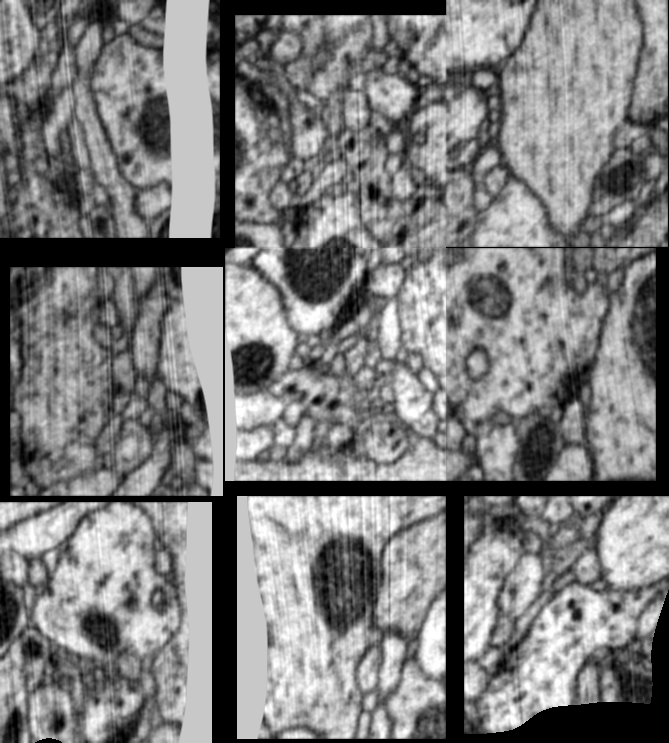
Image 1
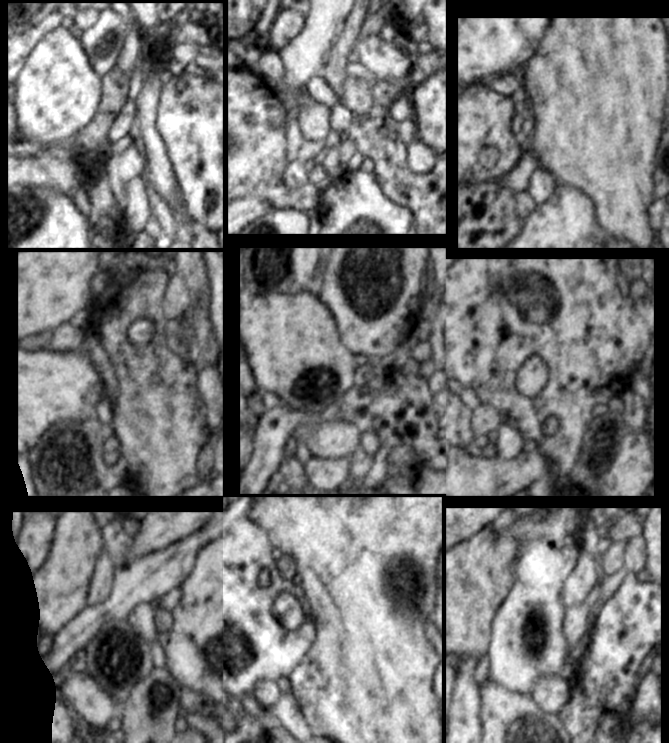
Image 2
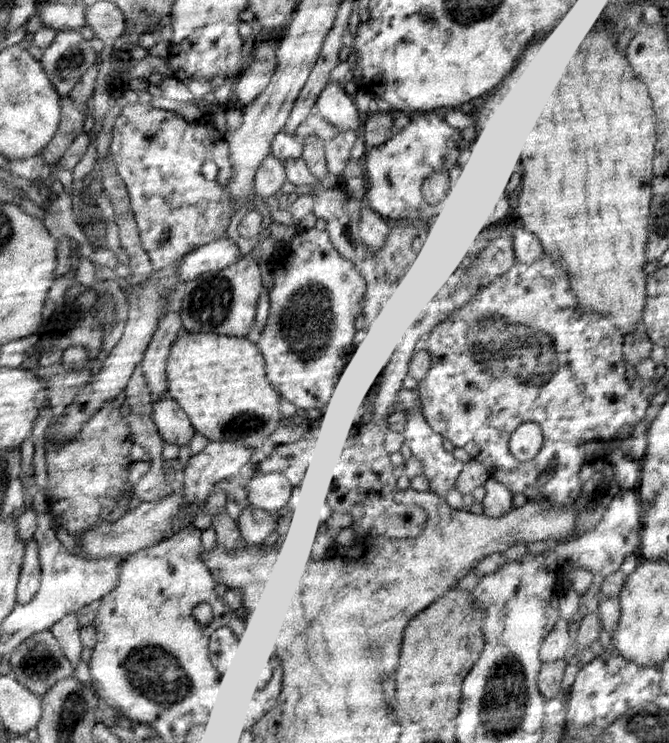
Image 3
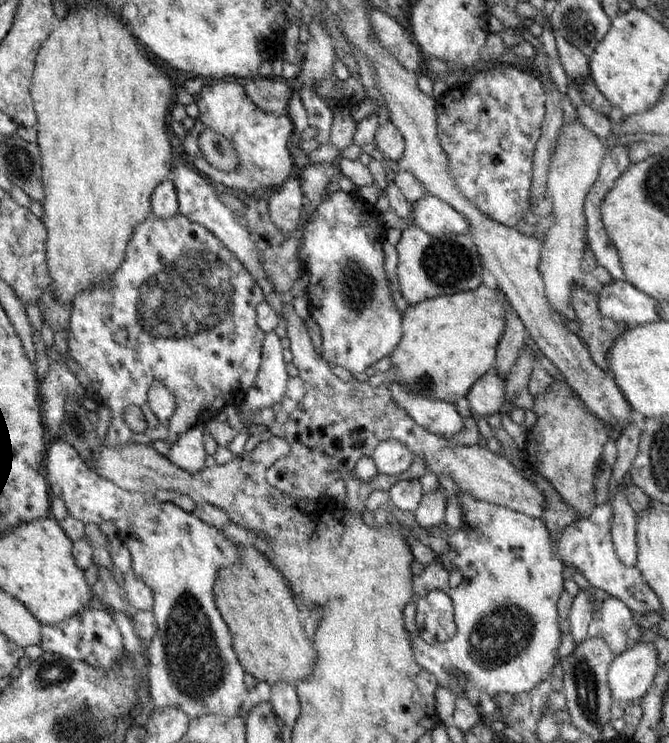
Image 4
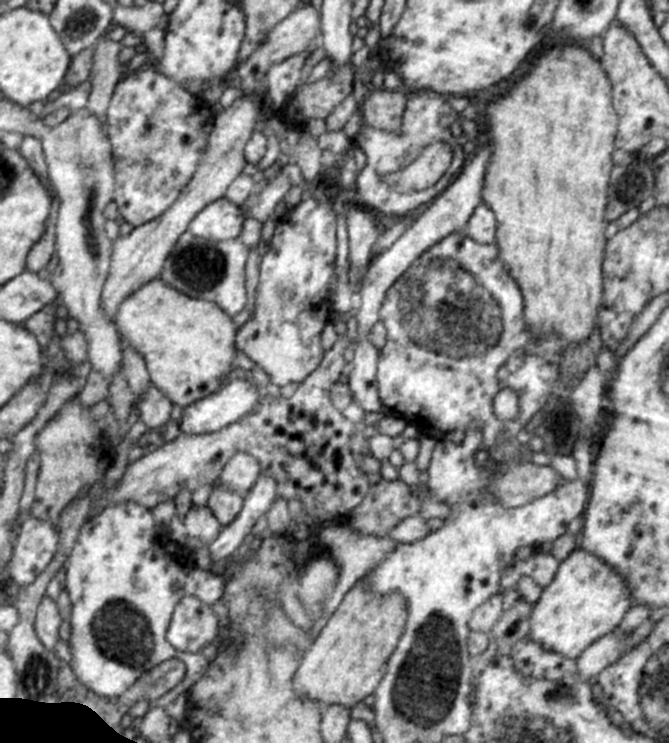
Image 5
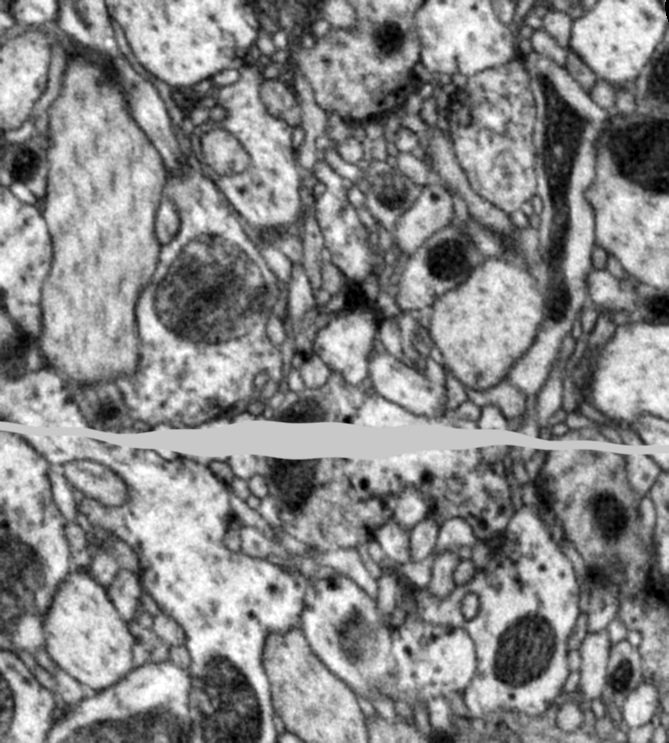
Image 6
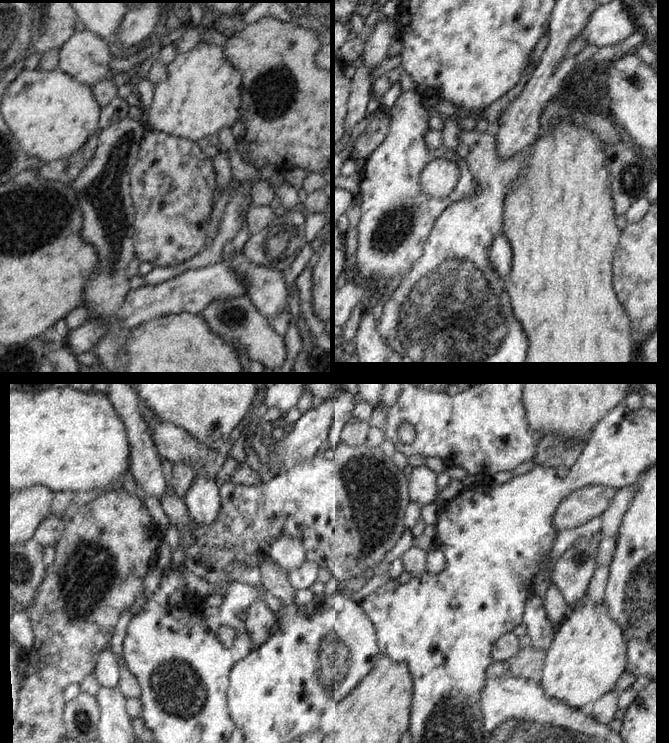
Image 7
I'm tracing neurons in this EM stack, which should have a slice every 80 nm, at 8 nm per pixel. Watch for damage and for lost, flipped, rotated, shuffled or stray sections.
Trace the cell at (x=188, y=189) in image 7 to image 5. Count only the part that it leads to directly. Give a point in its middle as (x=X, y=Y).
(x=158, y=131)

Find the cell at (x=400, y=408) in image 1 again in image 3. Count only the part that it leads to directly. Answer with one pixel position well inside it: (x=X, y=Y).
(x=442, y=469)

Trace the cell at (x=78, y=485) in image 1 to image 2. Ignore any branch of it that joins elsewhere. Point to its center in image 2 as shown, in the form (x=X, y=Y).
(x=176, y=521)

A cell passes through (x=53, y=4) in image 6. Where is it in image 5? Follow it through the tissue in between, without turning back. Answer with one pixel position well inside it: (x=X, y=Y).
(x=634, y=13)

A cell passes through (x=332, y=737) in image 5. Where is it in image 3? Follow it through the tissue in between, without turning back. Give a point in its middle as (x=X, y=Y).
(x=411, y=742)

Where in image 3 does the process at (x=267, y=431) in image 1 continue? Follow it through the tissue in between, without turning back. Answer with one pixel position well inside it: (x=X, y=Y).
(x=255, y=525)

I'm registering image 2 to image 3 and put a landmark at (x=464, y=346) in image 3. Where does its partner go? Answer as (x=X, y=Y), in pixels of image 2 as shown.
(x=465, y=290)

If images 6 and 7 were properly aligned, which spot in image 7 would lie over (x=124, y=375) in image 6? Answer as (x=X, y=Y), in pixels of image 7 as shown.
(x=545, y=416)

